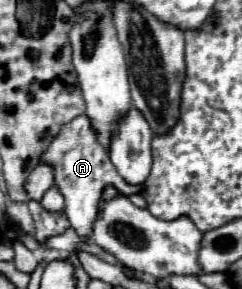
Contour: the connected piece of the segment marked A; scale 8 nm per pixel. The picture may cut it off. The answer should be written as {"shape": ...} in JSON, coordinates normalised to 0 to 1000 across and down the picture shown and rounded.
{"shape":[[[355,394],[306,408],[298,422],[281,422],[248,443],[248,464],[223,478],[215,505],[174,533],[174,561],[198,561],[231,581],[223,644],[256,664],[256,678],[273,692],[264,734],[273,734],[298,789],[314,796],[314,810],[339,830],[380,824],[380,782],[397,761],[405,699],[413,699],[421,657],[438,644],[479,644],[521,678],[587,664],[587,644],[529,644],[529,630],[512,630],[496,616],[496,602],[479,595],[479,581],[463,574],[463,561],[446,547],[446,526],[405,491],[405,464],[380,436],[380,415]]]}

